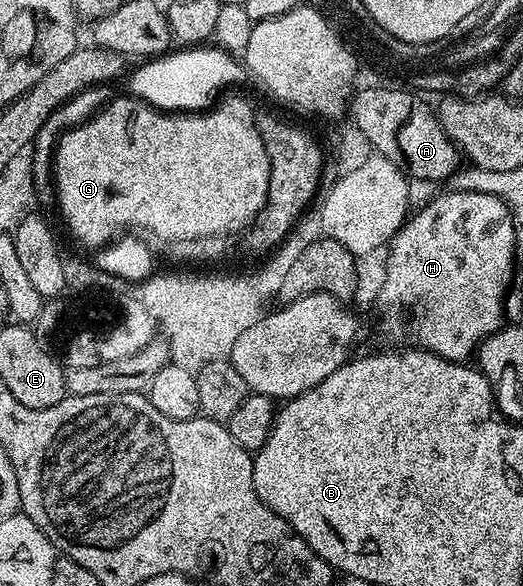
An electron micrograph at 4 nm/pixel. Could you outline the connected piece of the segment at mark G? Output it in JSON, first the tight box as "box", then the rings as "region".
{"box":[53,96,269,250],"region":[[[237,96],[231,97],[230,100],[224,100],[222,99],[216,106],[210,107],[200,114],[170,114],[168,111],[158,110],[136,98],[130,98],[130,100],[110,99],[104,108],[90,116],[85,123],[64,132],[60,140],[57,141],[57,150],[53,158],[55,201],[57,200],[58,206],[61,207],[61,216],[65,219],[66,226],[73,231],[74,238],[82,240],[92,250],[97,250],[114,238],[128,233],[130,230],[137,230],[133,228],[139,228],[146,233],[151,228],[157,228],[157,232],[161,232],[161,236],[193,236],[193,232],[213,232],[213,228],[225,228],[225,224],[229,224],[229,228],[233,228],[233,224],[241,224],[241,220],[248,220],[252,224],[265,206],[269,189],[267,150],[263,146],[263,138],[259,138],[255,108]]]}

